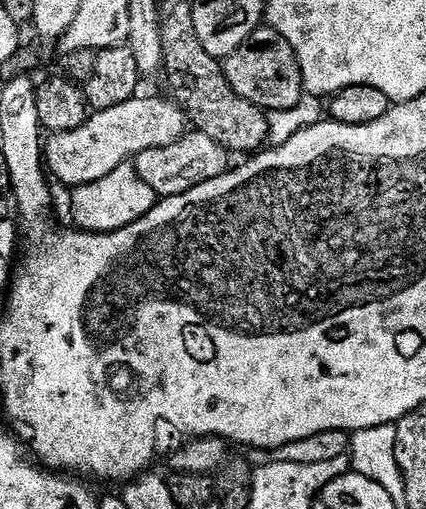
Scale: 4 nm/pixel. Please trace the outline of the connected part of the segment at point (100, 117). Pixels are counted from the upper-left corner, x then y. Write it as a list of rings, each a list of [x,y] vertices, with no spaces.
[[[137,95],[122,105],[113,105],[113,109],[88,114],[77,129],[54,132],[45,143],[45,167],[67,189],[84,187],[87,183],[101,181],[101,177],[107,177],[113,169],[145,149],[172,144],[186,131],[187,118],[177,103],[165,97]]]

